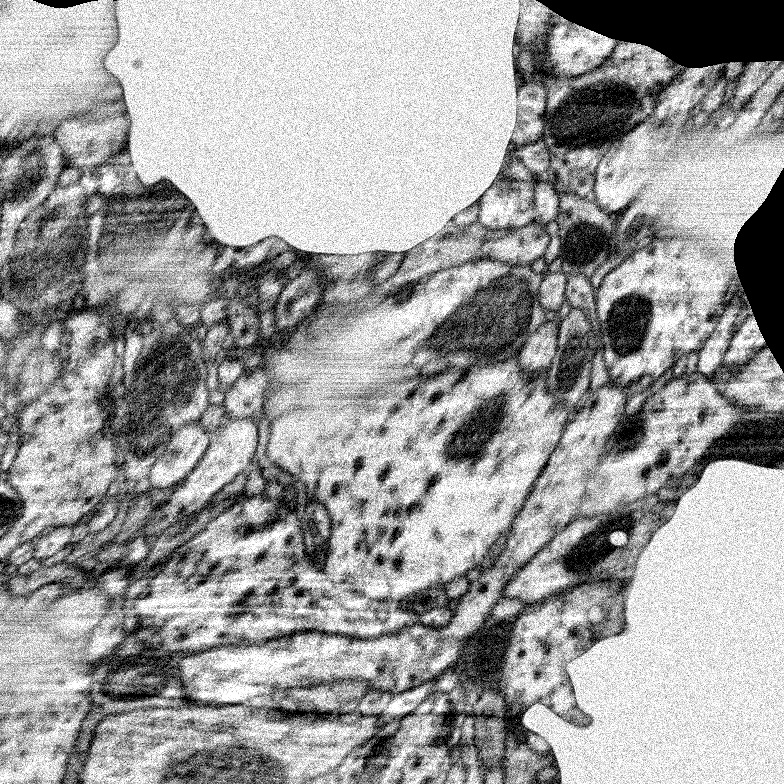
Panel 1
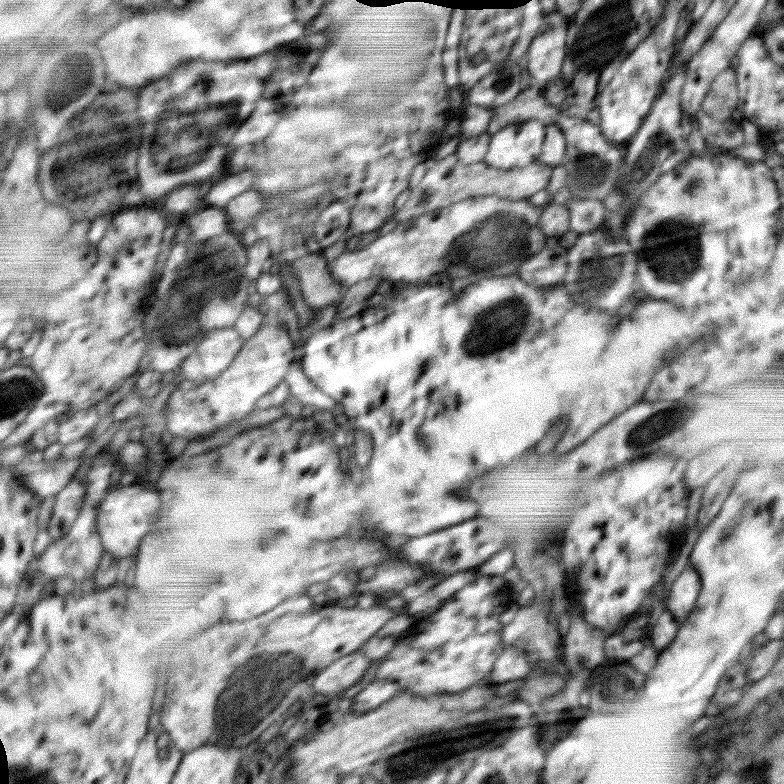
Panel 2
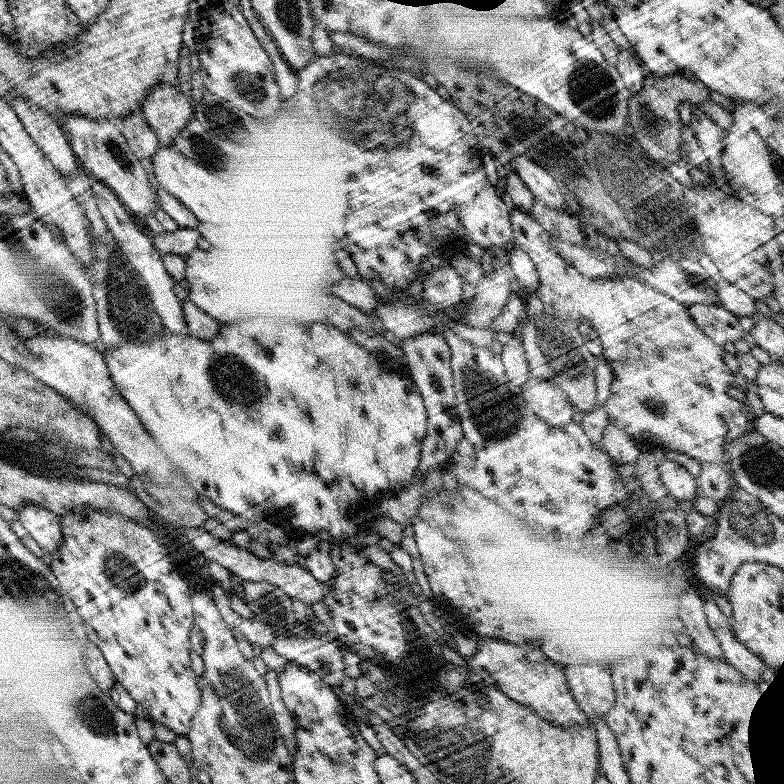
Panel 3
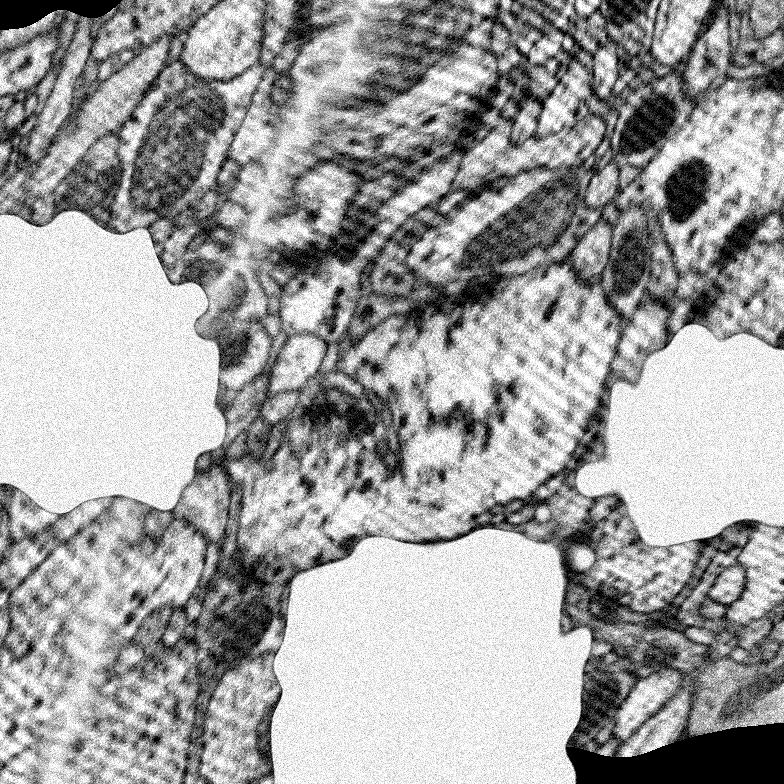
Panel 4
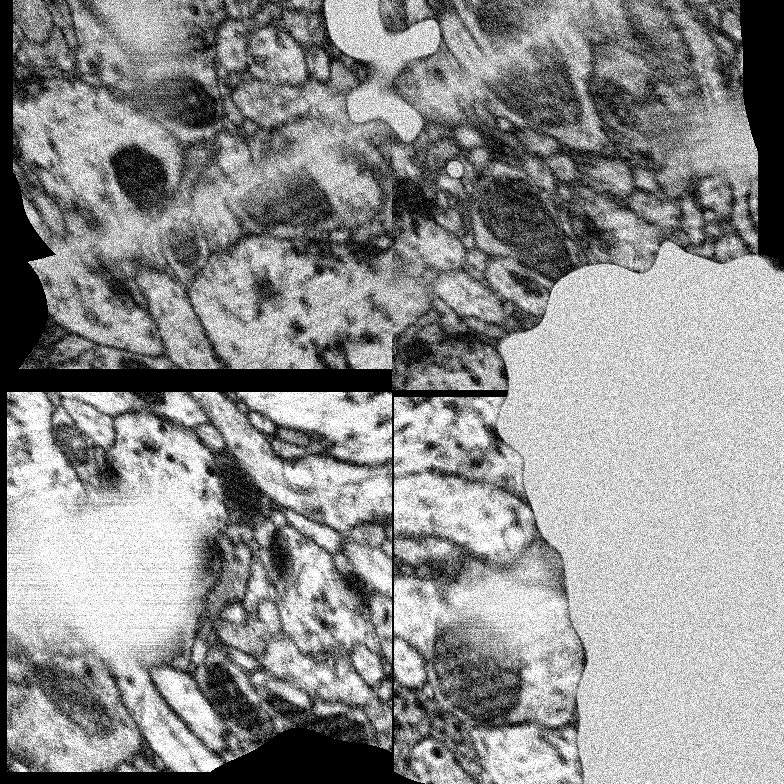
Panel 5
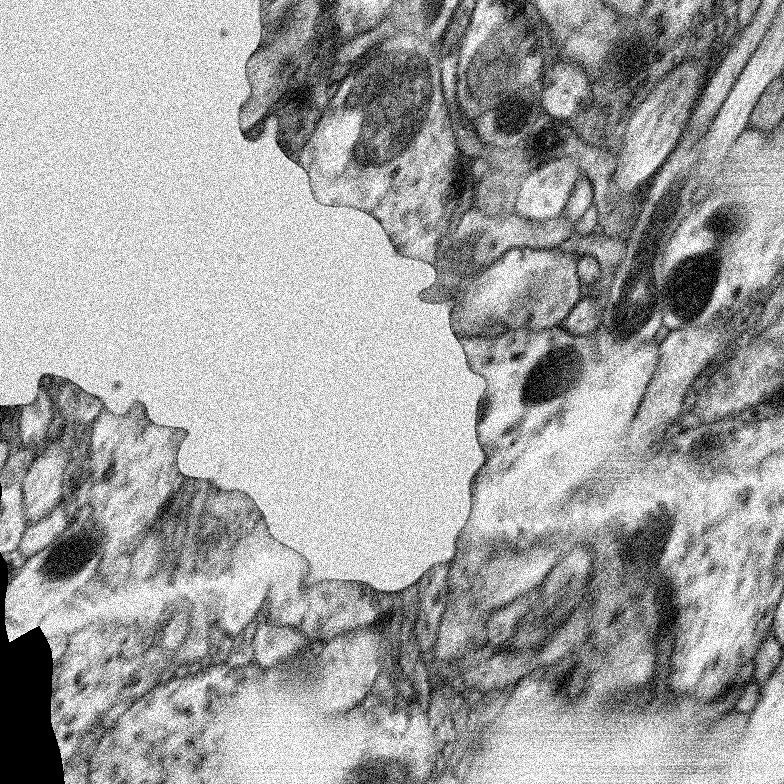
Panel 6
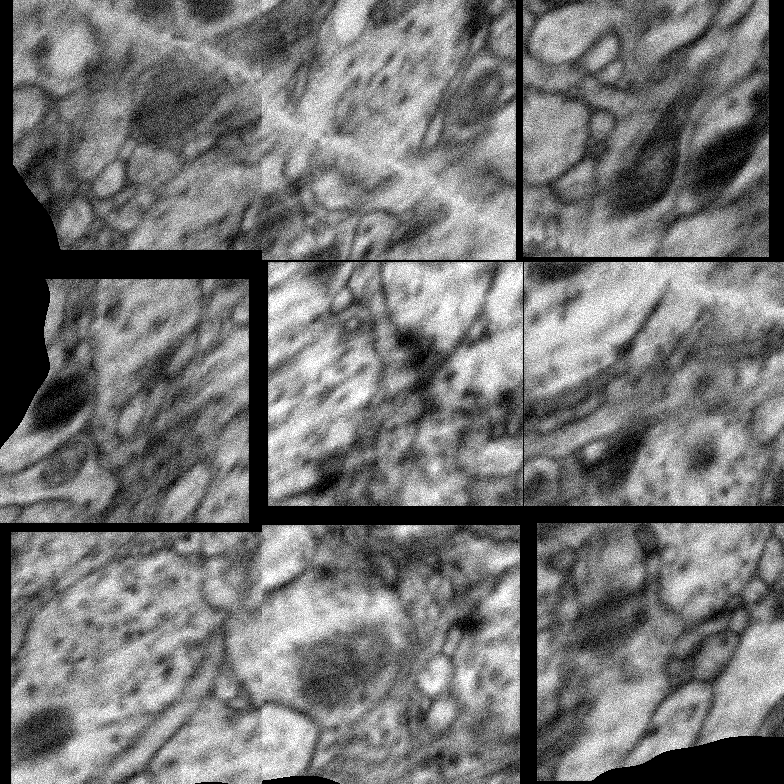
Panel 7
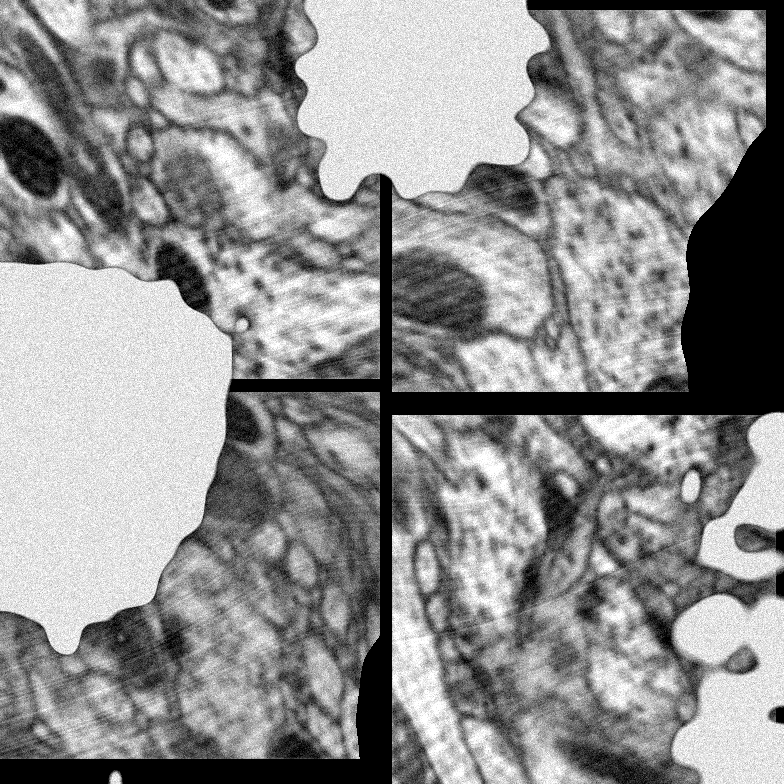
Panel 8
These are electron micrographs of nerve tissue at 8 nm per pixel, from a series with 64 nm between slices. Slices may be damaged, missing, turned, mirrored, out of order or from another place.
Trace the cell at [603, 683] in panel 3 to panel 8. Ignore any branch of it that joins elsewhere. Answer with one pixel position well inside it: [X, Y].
[517, 201]

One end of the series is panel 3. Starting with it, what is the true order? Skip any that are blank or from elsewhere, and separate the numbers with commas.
3, 7, 6, 8, 2, 1, 5, 4

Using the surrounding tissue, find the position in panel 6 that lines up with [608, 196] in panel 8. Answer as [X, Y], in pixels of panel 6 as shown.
[204, 681]

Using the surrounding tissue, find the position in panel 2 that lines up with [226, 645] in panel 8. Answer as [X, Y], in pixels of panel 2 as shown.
[97, 309]

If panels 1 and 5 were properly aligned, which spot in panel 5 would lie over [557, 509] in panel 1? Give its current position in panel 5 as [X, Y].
[179, 347]

